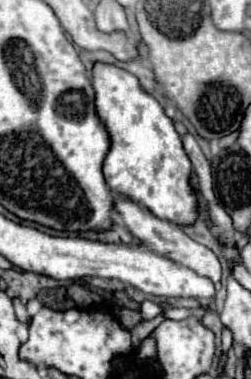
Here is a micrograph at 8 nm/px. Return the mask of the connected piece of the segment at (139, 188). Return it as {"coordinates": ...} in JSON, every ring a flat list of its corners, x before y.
{"coordinates":[[93,63,91,85,95,89,95,111,109,133,109,153,103,159,103,177,109,189,143,203,153,215,177,225,197,219,197,197,189,185,193,173,181,137,159,101,149,95,137,77,117,65]]}

